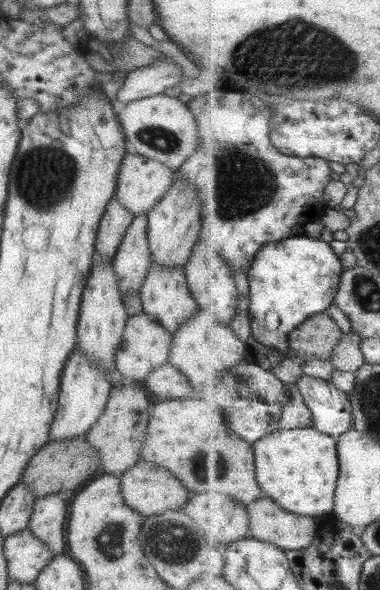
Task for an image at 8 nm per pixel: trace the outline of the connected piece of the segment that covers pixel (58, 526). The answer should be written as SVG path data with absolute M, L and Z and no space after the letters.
M48 494L35 498L33 512L29 517L27 528L46 544L53 556L62 554L64 550L64 522L66 522L66 496Z

